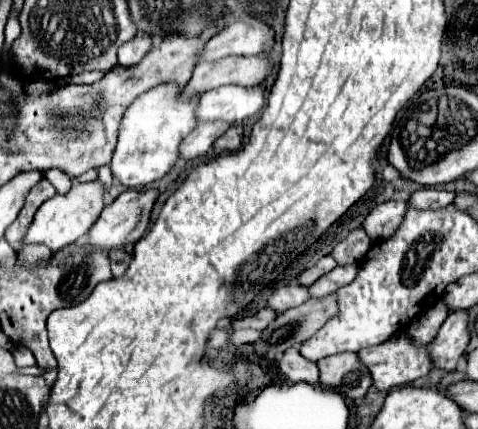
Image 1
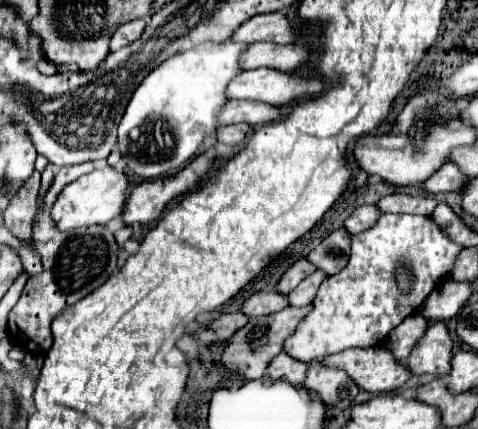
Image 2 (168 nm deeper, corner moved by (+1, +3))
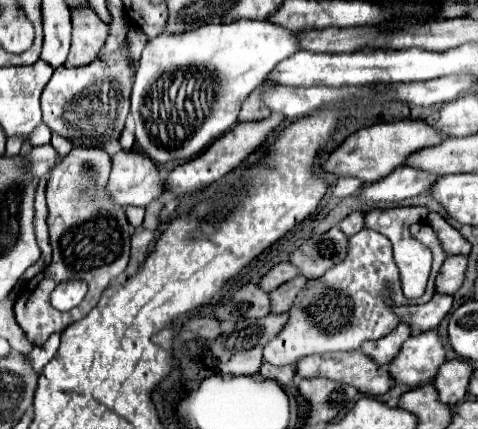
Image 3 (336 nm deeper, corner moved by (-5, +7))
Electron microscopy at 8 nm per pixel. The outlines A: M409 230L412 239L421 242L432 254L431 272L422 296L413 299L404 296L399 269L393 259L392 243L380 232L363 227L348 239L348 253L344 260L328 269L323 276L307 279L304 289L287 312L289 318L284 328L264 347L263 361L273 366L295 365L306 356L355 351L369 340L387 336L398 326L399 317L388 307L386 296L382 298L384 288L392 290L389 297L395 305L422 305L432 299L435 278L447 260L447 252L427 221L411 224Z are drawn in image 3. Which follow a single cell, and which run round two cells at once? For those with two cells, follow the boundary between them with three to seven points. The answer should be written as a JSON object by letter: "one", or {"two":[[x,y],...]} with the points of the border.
{"A":"one"}

